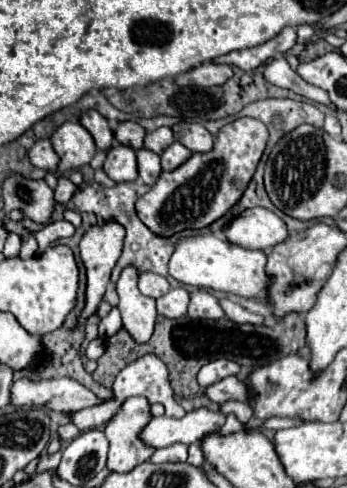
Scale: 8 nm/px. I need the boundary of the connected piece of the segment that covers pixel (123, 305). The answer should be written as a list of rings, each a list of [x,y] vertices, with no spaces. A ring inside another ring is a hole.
[[[126,267],[116,281],[118,287],[118,309],[122,313],[124,329],[138,343],[146,343],[154,331],[156,321],[156,303],[152,297],[146,297],[138,291],[138,269]]]

